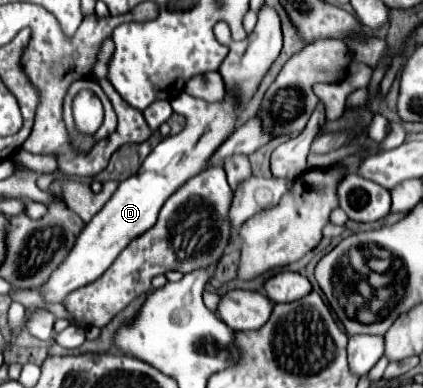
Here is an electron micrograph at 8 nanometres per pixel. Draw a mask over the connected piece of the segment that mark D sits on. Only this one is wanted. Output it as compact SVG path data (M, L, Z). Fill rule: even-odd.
M181 93L171 101L171 107L175 113L187 119L185 129L177 135L165 137L143 161L137 175L119 183L111 201L105 203L105 207L81 229L73 249L39 291L45 303L63 303L71 291L101 277L131 239L143 235L155 225L159 209L171 197L171 193L195 177L205 167L205 161L209 161L213 149L217 149L217 145L221 145L221 141L225 141L225 137L229 137L229 133L235 129L237 105L229 101L229 95L221 103L207 103Z

